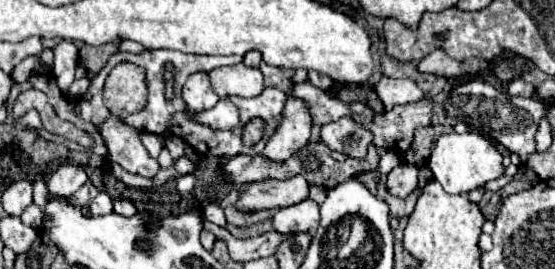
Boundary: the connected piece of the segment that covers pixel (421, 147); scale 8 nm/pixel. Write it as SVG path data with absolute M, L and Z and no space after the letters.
M436 125L436 127L418 127L416 129L416 135L414 135L414 155L420 159L416 161L418 165L424 163L428 157L430 157L430 149L434 147L434 141L442 135L442 133L450 133L452 127L444 127L444 125Z

